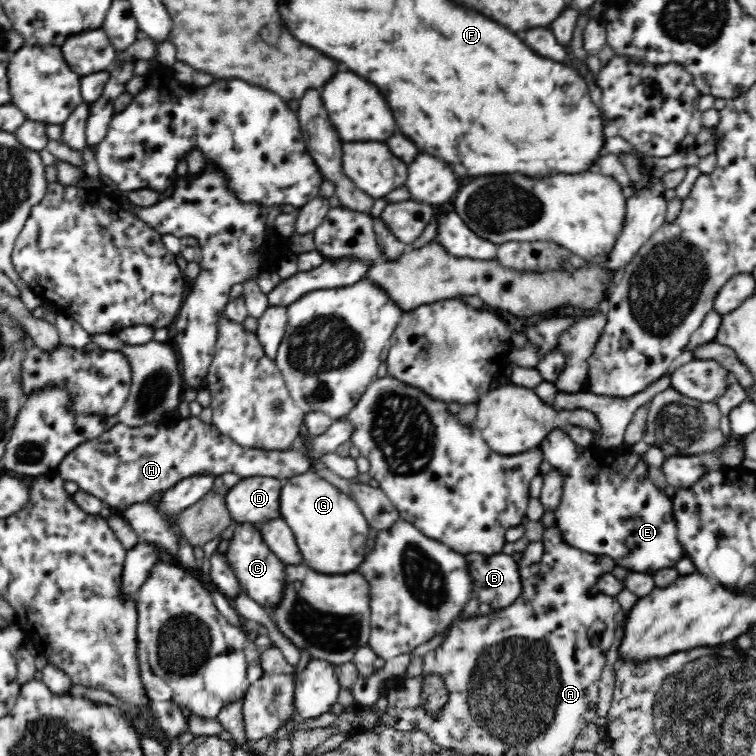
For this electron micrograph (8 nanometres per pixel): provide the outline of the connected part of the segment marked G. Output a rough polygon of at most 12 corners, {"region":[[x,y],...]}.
{"region":[[311,462],[280,514],[306,567],[356,570],[365,516],[347,478]]}

